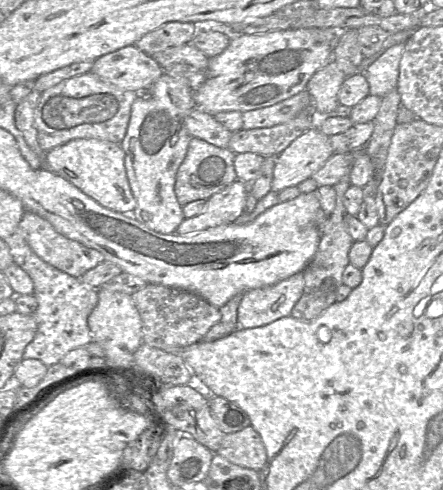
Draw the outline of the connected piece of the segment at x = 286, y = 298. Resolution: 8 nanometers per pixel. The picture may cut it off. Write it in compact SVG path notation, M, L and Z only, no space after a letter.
M299 272L274 285L242 294L238 307L238 328L265 326L291 316L304 290L304 275Z

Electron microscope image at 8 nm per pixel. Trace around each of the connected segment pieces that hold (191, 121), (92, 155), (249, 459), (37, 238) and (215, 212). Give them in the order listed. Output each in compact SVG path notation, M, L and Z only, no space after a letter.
M194 108L185 118L185 126L193 138L199 138L220 148L228 148L233 132L217 122L214 116Z
M74 139L44 154L44 166L62 176L100 205L122 214L131 214L136 208L125 169L125 152L120 144L98 139Z
M250 425L241 431L225 434L217 453L233 464L259 472L267 461L265 445Z
M25 211L19 227L28 245L39 258L72 277L80 278L105 261L105 257L99 251L63 236L47 220L30 211Z
M237 179L211 196L201 214L185 218L176 233L178 235L195 234L223 224L234 223L244 213L248 193L249 185Z

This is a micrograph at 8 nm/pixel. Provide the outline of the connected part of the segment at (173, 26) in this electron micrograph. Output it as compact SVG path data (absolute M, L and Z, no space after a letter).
M173 21L145 34L135 46L145 54L152 56L169 47L189 44L196 34L193 22Z

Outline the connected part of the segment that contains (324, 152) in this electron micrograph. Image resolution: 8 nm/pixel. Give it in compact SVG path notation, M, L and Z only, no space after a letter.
M313 126L295 139L277 156L271 191L298 186L321 169L334 154L329 137Z

